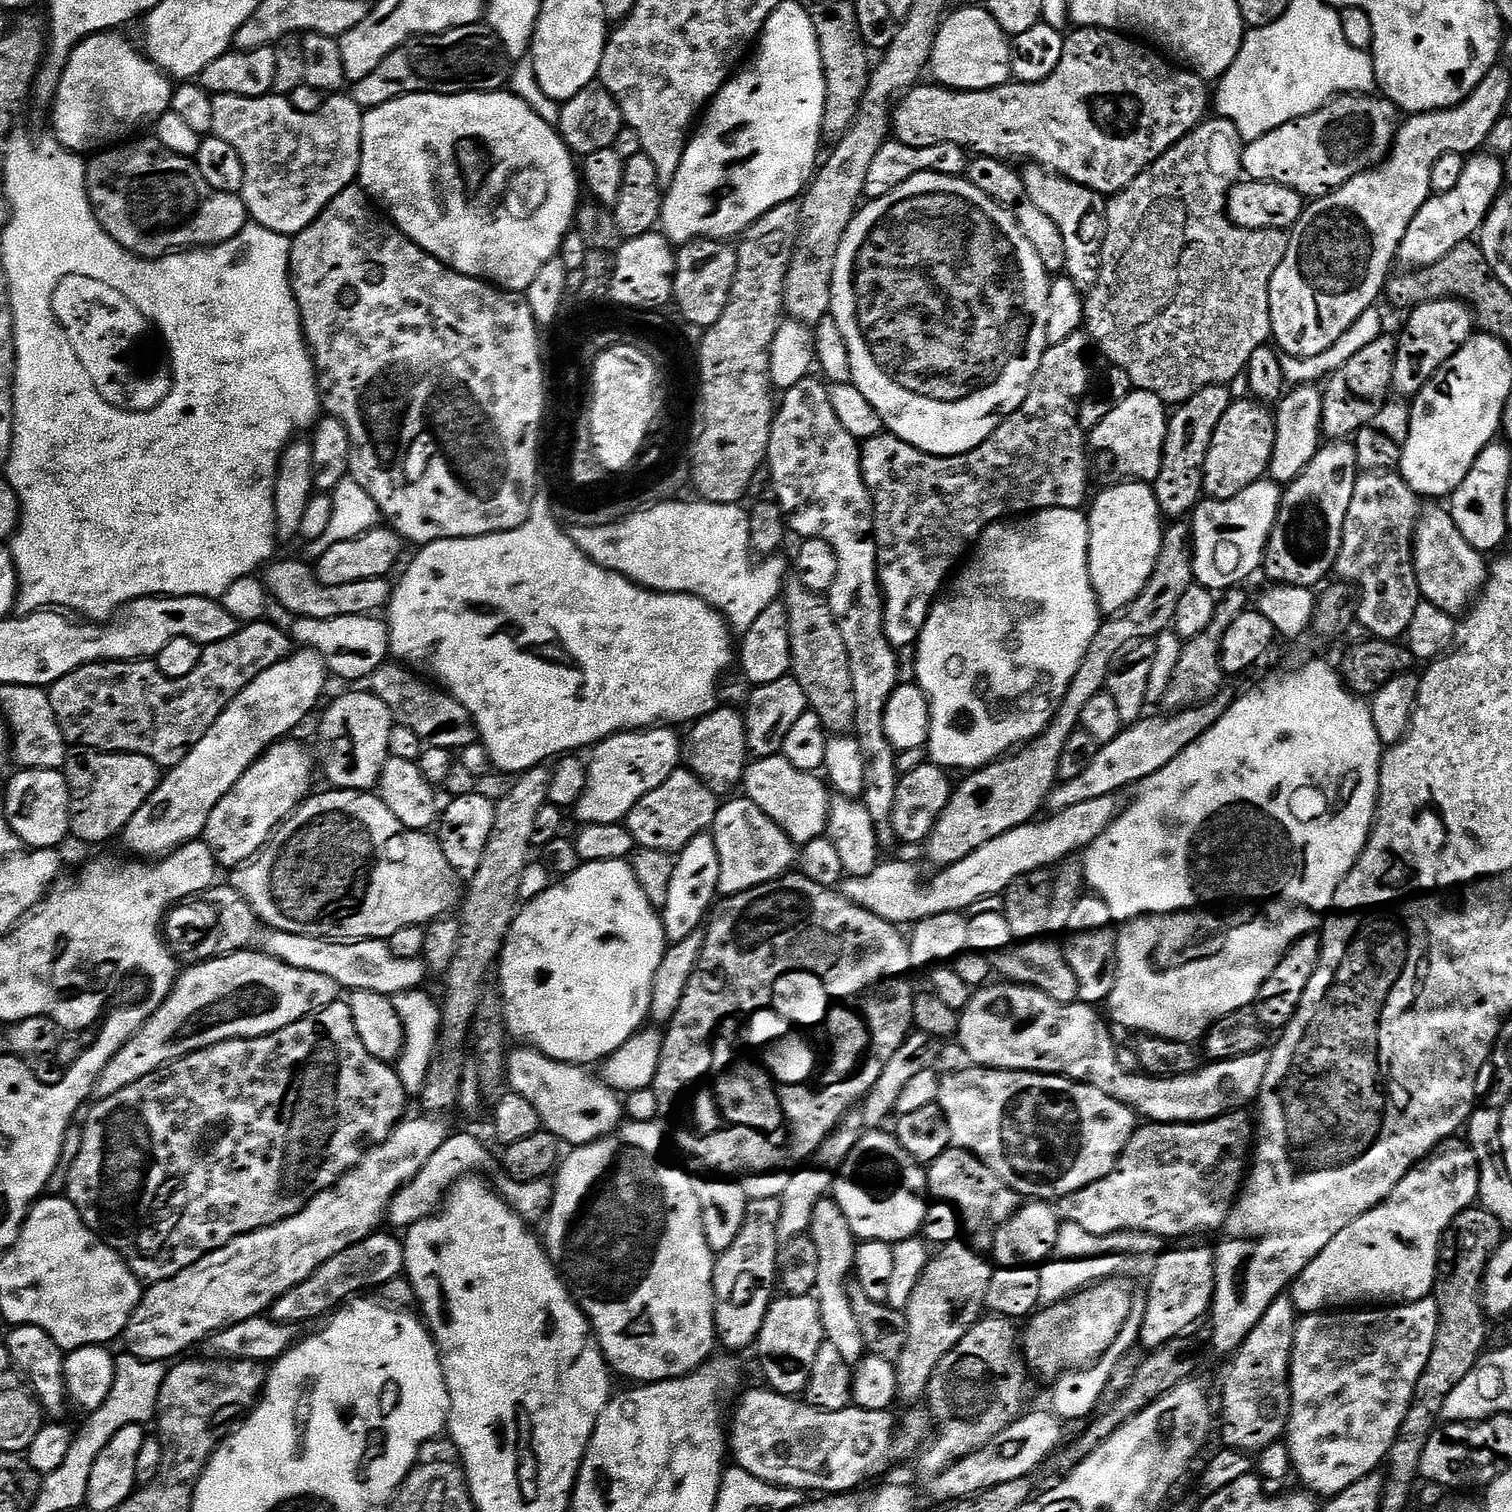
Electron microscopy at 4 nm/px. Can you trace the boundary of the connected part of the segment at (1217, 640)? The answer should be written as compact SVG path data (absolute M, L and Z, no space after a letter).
M1237 586L1228 589L1217 599L1214 618L1198 638L1187 641L1184 644L1182 654L1178 658L1178 666L1174 666L1174 678L1170 678L1170 686L1166 686L1162 704L1165 709L1179 710L1192 708L1196 704L1205 704L1207 700L1213 700L1225 687L1226 673L1222 666L1220 651L1222 650L1222 638L1226 638L1226 630L1230 630L1230 622L1238 618L1242 613L1249 611L1250 596L1248 600L1247 587Z

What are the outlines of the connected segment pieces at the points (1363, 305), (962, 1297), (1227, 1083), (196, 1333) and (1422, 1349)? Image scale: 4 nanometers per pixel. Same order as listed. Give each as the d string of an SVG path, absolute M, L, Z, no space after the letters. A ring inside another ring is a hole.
M1369 170L1358 174L1348 184L1342 185L1339 189L1329 193L1328 196L1323 196L1320 199L1313 199L1311 203L1305 207L1302 218L1296 227L1291 229L1288 249L1286 250L1286 258L1282 258L1282 262L1278 266L1278 270L1274 270L1274 278L1270 282L1270 322L1272 323L1271 339L1276 340L1276 344L1281 348L1281 353L1284 356L1294 356L1299 360L1314 358L1316 355L1322 354L1323 351L1334 347L1335 343L1347 331L1355 329L1360 319L1362 321L1373 311L1376 299L1383 297L1386 292L1386 285L1390 279L1388 271L1392 268L1392 263L1395 265L1398 260L1400 243L1406 234L1406 230L1410 226L1410 222L1414 218L1414 214L1418 214L1421 206L1421 201L1414 198L1412 190L1412 180L1405 178L1398 170L1392 172L1380 172L1384 170Z
M984 1234L969 1235L972 1236L969 1240L957 1238L943 1245L937 1251L940 1253L929 1259L922 1278L918 1278L918 1286L914 1286L914 1294L910 1294L906 1309L906 1346L902 1346L902 1354L894 1362L898 1397L905 1400L905 1405L912 1406L925 1399L938 1362L942 1362L985 1315L986 1290L994 1271L993 1237L980 1235Z
M1007 980L983 985L975 992L959 1015L956 1035L973 1065L1041 1072L1047 1076L1066 1076L1081 1084L1093 1084L1127 1104L1148 1122L1199 1124L1201 1120L1212 1120L1215 1116L1243 1109L1251 1100L1253 1103L1260 1095L1262 1082L1266 1082L1269 1053L1264 1050L1233 1060L1208 1062L1185 1076L1158 1077L1139 1071L1128 1072L1119 1065L1117 1041L1112 1041L1109 1021L1099 1007L1055 1000L1045 994L1043 988ZM968 1024L972 1024L972 1032L968 1032Z
M432 1114L423 1115L409 1115L401 1120L381 1144L372 1145L353 1168L348 1169L331 1188L323 1188L317 1192L301 1212L277 1224L242 1234L226 1246L206 1254L186 1270L151 1285L141 1295L140 1305L124 1327L122 1343L128 1347L125 1348L127 1355L137 1356L143 1360L171 1361L184 1354L179 1352L194 1347L199 1340L204 1340L207 1336L208 1339L215 1337L216 1333L229 1328L232 1324L242 1322L246 1318L265 1315L274 1301L292 1290L294 1286L298 1286L318 1266L334 1258L334 1254L373 1235L385 1221L392 1195L403 1184L408 1184L416 1177L418 1170L422 1170L422 1166L430 1158L430 1154L434 1154L434 1150L438 1150L438 1146L442 1146L442 1142L450 1135L450 1129L440 1121L443 1119Z
M1425 1298L1405 1302L1399 1306L1376 1306L1371 1310L1329 1310L1326 1312L1313 1312L1305 1315L1296 1325L1296 1338L1292 1347L1292 1371L1290 1383L1292 1386L1292 1413L1288 1419L1286 1443L1292 1454L1292 1466L1298 1480L1309 1493L1320 1498L1331 1498L1346 1486L1354 1486L1371 1472L1377 1471L1387 1461L1388 1453L1396 1442L1396 1435L1400 1432L1402 1422L1416 1398L1416 1387L1430 1362L1430 1354L1434 1350L1436 1335L1440 1329L1440 1305L1435 1299Z

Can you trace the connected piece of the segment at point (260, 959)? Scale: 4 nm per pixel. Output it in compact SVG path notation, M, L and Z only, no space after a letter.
M252 951L230 952L226 956L214 956L211 960L189 963L189 968L185 972L183 969L177 975L162 1004L152 1009L148 1020L141 1024L122 1048L106 1062L92 1086L91 1099L98 1101L110 1098L110 1094L116 1094L118 1090L133 1084L138 1078L144 1078L146 1074L157 1072L165 1064L214 1046L218 1042L277 1032L341 999L342 989L334 982L334 978L315 973L314 970L300 970L282 962L275 955L267 956L264 952Z

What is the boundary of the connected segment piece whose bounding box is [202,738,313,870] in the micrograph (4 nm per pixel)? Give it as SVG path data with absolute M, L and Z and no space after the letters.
M285 738L272 747L266 749L250 767L242 778L238 778L236 785L214 806L210 818L204 827L202 837L208 849L214 854L217 865L226 866L225 869L231 870L238 864L245 864L259 852L260 847L266 841L272 839L272 832L289 816L296 807L304 800L307 800L312 788L312 756L293 738Z

